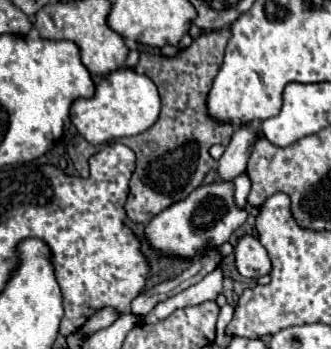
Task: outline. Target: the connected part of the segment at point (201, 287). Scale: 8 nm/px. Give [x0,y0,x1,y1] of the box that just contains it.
[145,263,223,323]

